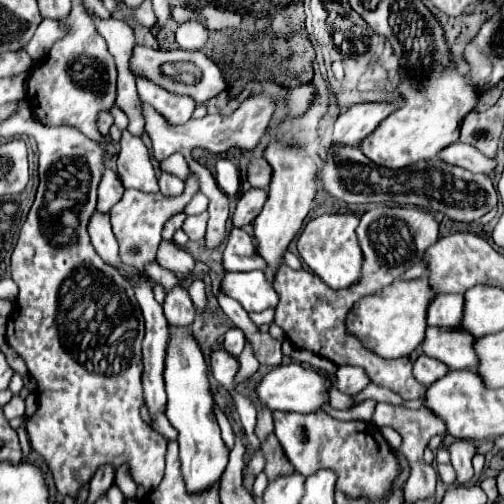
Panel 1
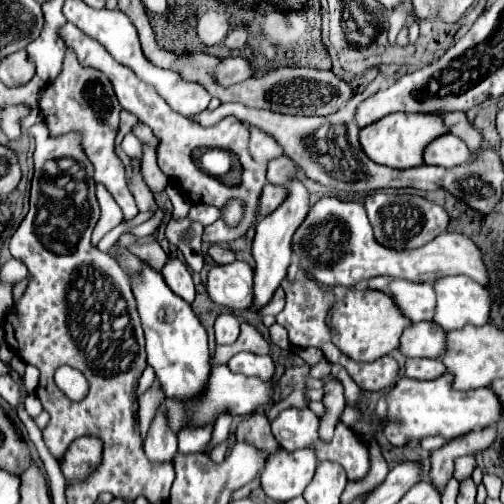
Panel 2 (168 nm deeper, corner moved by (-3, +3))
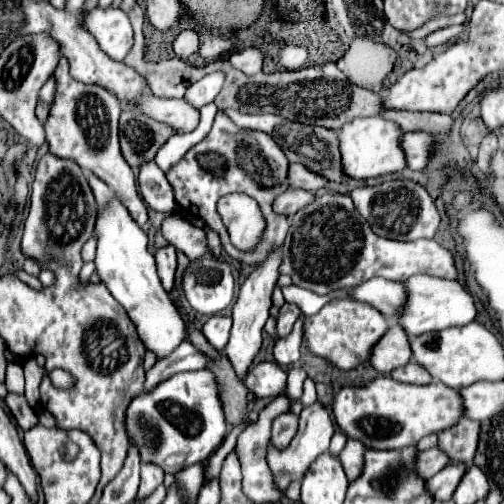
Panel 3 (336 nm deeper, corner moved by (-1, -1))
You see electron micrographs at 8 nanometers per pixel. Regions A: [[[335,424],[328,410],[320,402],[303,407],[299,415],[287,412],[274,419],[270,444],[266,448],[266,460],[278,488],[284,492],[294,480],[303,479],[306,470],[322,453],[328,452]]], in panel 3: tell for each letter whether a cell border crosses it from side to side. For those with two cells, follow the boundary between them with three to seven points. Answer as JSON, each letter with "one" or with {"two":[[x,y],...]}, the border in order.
{"A":{"two":[[299,415],[298,427],[290,442],[284,447],[270,445]]}}

